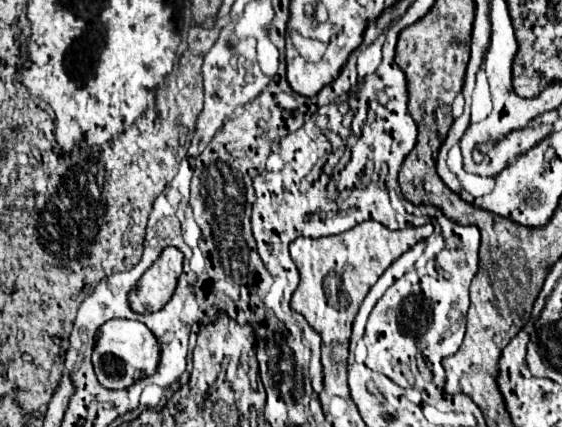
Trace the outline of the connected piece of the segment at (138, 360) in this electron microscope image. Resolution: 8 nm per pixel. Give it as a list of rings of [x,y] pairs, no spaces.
[[[109,320],[99,328],[95,350],[93,350],[93,366],[97,380],[109,390],[125,390],[135,384],[139,378],[153,376],[161,362],[161,348],[153,332],[135,320]]]

